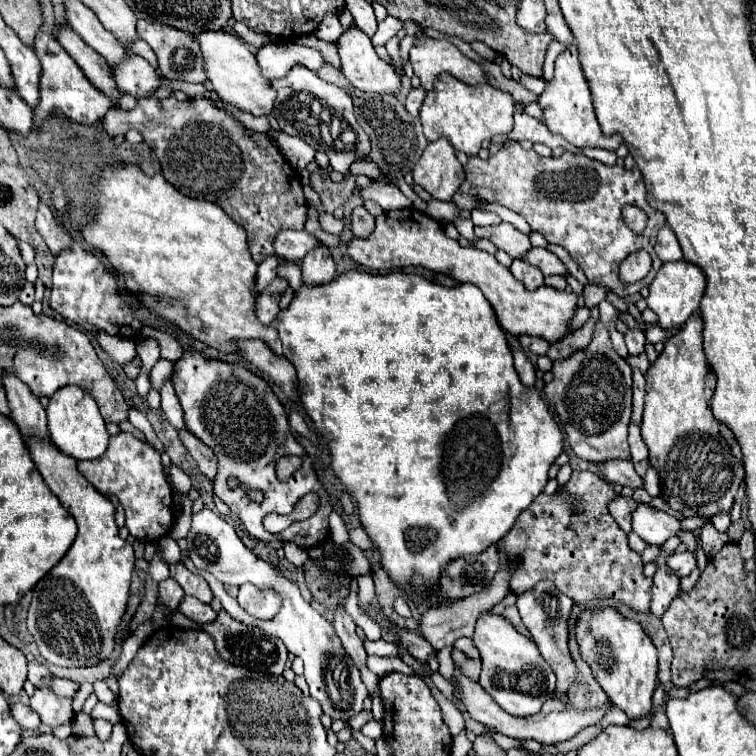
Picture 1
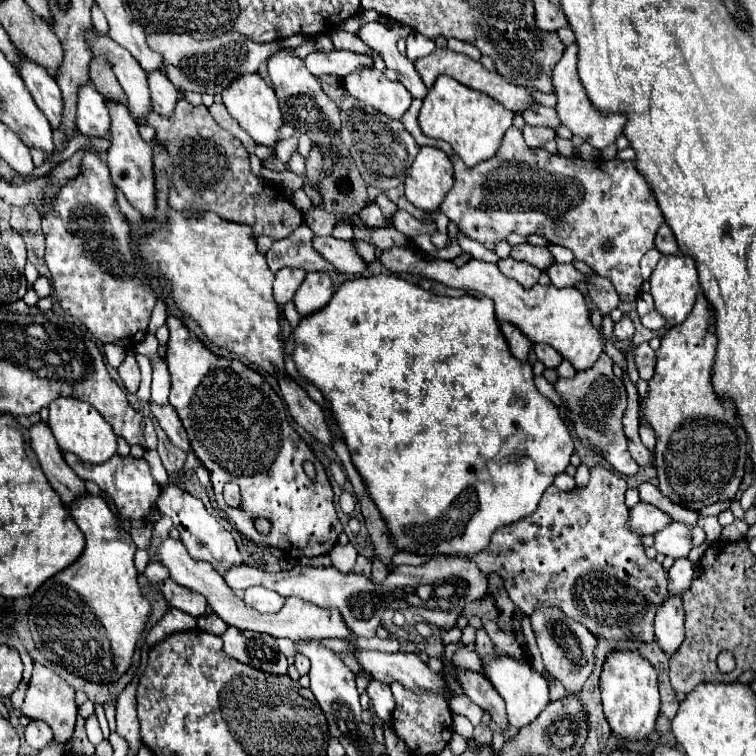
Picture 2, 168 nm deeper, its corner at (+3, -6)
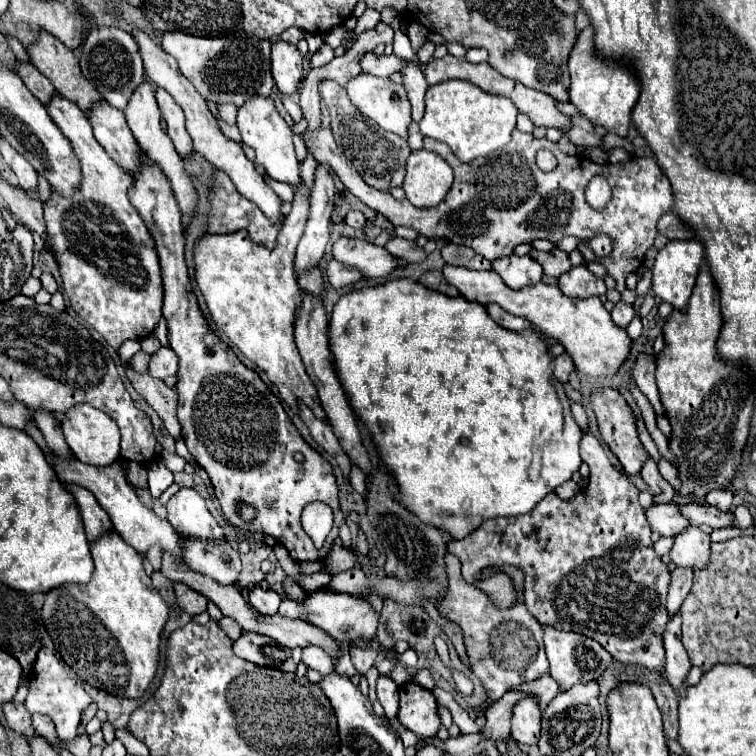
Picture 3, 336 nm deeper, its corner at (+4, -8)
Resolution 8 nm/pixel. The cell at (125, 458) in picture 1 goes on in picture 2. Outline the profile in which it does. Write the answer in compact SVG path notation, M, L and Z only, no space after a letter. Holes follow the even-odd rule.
M65 452L63 456L65 456L65 462L75 470L75 474L83 482L95 482L103 492L107 492L115 500L115 506L123 520L127 520L127 522L135 522L137 518L145 520L155 510L157 498L161 494L161 486L155 482L145 458L115 454L113 458L109 458L103 464L87 464L87 462L81 462L79 458L75 458L75 454Z

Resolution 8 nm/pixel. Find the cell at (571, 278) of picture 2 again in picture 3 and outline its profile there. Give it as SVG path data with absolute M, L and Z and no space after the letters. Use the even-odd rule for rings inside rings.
M574 266L570 272L564 272L560 278L560 290L566 296L572 298L590 298L590 296L602 296L606 294L602 278L596 278L592 272L588 272L584 266Z

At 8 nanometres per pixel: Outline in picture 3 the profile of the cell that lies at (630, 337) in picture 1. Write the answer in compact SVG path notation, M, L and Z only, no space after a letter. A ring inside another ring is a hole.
M616 302L614 308L612 308L612 320L614 324L618 324L620 328L626 328L630 324L630 320L634 318L634 306L632 304L626 304L626 302Z

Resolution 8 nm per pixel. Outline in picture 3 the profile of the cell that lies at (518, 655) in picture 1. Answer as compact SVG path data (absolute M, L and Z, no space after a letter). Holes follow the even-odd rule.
M522 698L512 716L512 740L518 744L538 744L540 740L540 706L530 698Z

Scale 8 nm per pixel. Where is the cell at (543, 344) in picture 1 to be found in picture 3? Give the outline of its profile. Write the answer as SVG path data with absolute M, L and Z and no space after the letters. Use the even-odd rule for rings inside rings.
M564 352L564 354L560 354L560 356L556 356L556 360L554 360L554 376L562 382L562 384L566 384L568 382L568 376L574 372L574 362L572 362L572 358Z

